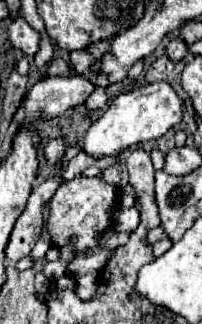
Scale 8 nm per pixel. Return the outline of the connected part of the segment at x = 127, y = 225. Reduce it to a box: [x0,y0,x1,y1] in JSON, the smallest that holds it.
[114,207,140,231]

